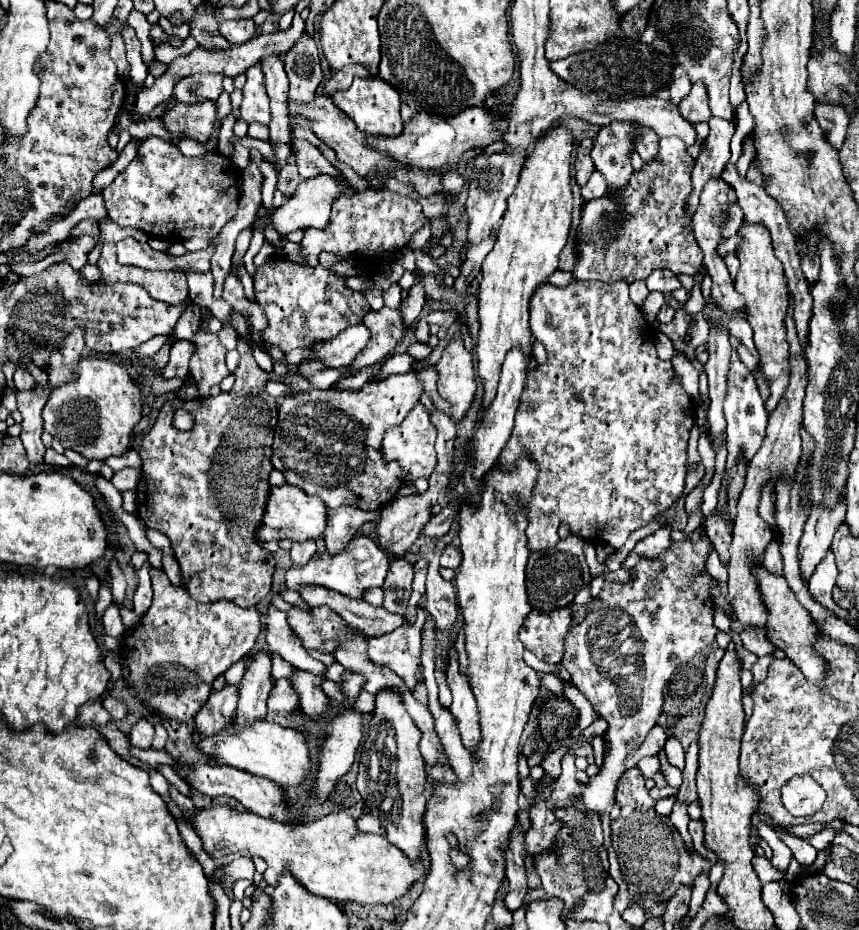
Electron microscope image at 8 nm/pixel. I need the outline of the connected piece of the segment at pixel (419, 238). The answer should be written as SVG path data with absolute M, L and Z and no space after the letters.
M426 221L426 225L424 225L416 235L412 235L408 247L412 247L412 249L422 249L424 243L430 239L430 235L432 235L432 231L430 231L430 221Z

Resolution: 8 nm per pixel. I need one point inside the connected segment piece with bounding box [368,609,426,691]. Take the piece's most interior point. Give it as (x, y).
(400, 651)

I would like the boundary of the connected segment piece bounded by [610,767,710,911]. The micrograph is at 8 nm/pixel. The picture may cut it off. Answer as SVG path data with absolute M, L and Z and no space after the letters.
M638 767L628 769L620 777L616 789L616 803L610 811L610 819L614 849L618 853L624 881L630 887L632 901L644 907L644 911L652 909L658 903L666 903L680 885L692 887L694 879L702 873L702 869L710 867L706 859L700 859L700 855L688 853L684 849L684 843L668 817L656 815L654 799L648 795L648 789L644 787L644 777Z

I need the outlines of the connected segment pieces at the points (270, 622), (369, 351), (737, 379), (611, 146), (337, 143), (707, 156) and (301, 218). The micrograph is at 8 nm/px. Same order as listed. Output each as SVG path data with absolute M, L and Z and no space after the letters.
M270 605L264 623L266 623L266 643L272 653L280 653L282 659L288 661L296 669L310 671L314 675L322 675L326 671L326 667L320 661L312 659L308 655L308 651L304 651L300 641L296 641L296 637L292 637L284 611Z
M382 307L380 311L374 311L374 309L368 311L364 315L362 323L368 325L370 339L366 343L366 349L362 349L360 355L356 355L356 359L348 367L350 375L358 373L360 369L368 367L368 365L382 361L388 353L394 351L394 347L402 341L404 333L406 333L400 311L388 309L388 307Z
M732 353L730 357L730 371L728 371L728 389L726 389L726 399L724 399L724 417L726 417L726 433L728 433L728 473L732 475L732 469L736 469L736 457L744 455L748 461L750 457L760 449L764 435L766 435L766 419L768 413L764 409L764 401L756 389L754 377L748 373L746 365Z
M612 121L602 127L590 153L596 171L606 179L606 197L616 199L632 175L630 151L634 149L634 121Z
M316 93L314 101L310 101L310 103L302 103L302 101L292 101L290 99L288 101L288 109L290 109L290 117L304 117L304 119L308 119L312 133L320 141L324 141L336 153L336 157L340 161L344 161L346 165L350 165L360 177L364 177L364 173L368 173L368 169L384 169L384 165L388 165L388 169L392 169L392 165L400 165L398 161L388 161L388 157L380 157L380 153L372 153L372 149L368 149L364 145L368 135L356 129L352 119L346 117L346 113L334 105L330 95Z
M712 117L708 121L708 125L710 125L710 135L706 137L706 141L702 145L704 149L698 155L694 171L692 171L692 193L688 199L690 215L698 205L700 189L704 187L708 177L718 177L730 159L730 139L734 135L734 123Z
M318 175L318 177L306 179L306 181L302 181L298 185L296 193L280 209L276 209L272 215L266 215L264 219L260 219L260 225L266 227L268 223L272 223L280 235L286 235L286 233L296 231L296 229L324 227L328 223L332 203L342 195L344 195L344 191L340 187L340 181L336 177L332 177L332 175Z

